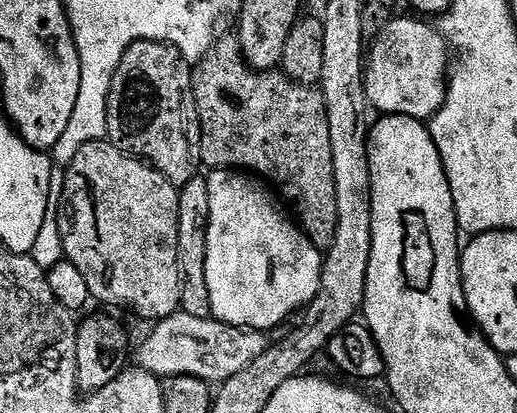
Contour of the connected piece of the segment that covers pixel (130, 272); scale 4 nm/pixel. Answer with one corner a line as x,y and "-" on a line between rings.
108,139
87,143
80,147
76,159
72,159
70,165
65,166
66,182
64,183
63,198
59,201
59,231
60,239
63,240
65,260
80,267
80,275
88,282
88,291
95,302
103,301
104,304
123,305
126,309
135,309
144,320
149,323
163,321
173,313
179,312
182,307
182,272
178,262
178,220
180,219
180,203
178,202
179,186
171,183
161,171
153,165
133,156
127,155
117,149

